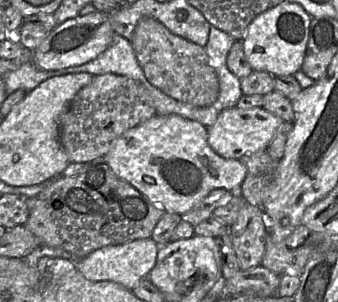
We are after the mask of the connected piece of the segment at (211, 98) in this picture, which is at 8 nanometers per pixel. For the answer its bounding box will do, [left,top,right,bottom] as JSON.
[131,18,219,107]

